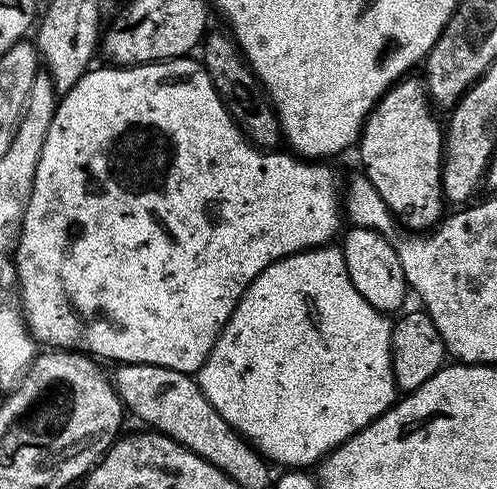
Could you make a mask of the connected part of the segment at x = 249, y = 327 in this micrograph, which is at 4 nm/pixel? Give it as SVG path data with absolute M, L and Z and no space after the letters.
M323 246L320 248L307 248L305 252L297 252L286 256L282 260L274 260L267 266L250 285L246 293L240 298L236 310L228 318L224 330L219 334L218 340L212 346L204 366L198 369L196 379L202 387L202 393L212 402L212 406L236 431L245 436L251 445L271 465L283 464L286 470L306 470L317 465L329 452L336 451L344 442L355 436L360 430L368 427L373 420L384 415L396 403L396 385L394 371L390 361L390 329L391 321L387 313L377 312L352 286L352 278L348 278L348 266L342 257L342 249L338 246Z

